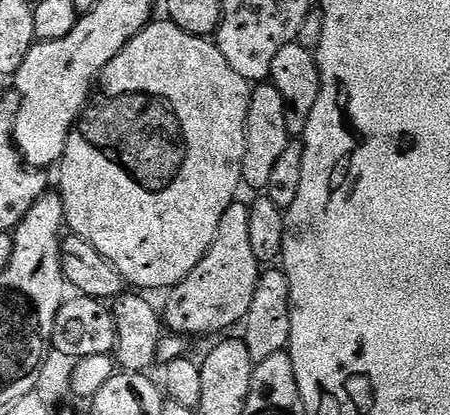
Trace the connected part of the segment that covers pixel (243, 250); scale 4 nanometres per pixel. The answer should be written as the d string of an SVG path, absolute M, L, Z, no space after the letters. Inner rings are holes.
M240 199L233 200L216 225L214 243L206 255L167 294L164 309L162 305L163 324L173 334L183 334L189 339L203 333L220 333L231 325L239 326L250 311L250 299L254 299L254 287L258 287L261 272L262 263L254 259L254 250L250 248L248 205Z

